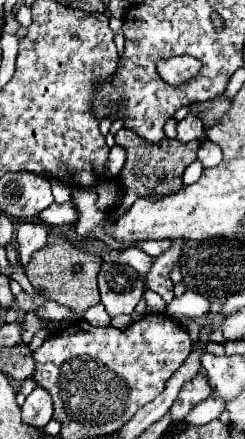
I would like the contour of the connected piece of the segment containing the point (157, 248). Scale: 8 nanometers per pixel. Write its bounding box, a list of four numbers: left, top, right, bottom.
[136,239,172,257]

